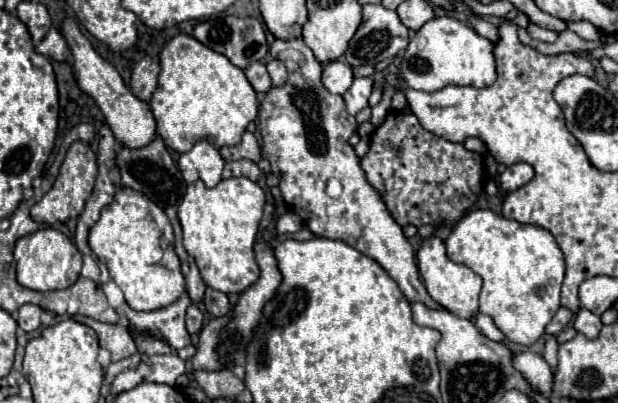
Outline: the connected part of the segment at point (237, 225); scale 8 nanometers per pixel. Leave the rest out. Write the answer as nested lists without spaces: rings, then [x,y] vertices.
[[[243,176],[221,180],[215,188],[207,188],[201,180],[187,186],[187,194],[177,210],[181,228],[183,228],[183,246],[189,252],[189,256],[195,258],[201,278],[209,288],[219,290],[223,294],[241,294],[259,278],[259,266],[255,262],[253,244],[259,232],[263,204],[265,204],[265,192],[261,190],[261,186]]]

